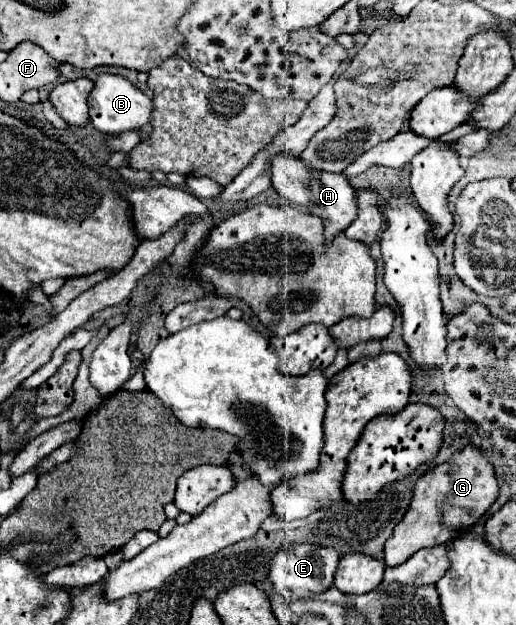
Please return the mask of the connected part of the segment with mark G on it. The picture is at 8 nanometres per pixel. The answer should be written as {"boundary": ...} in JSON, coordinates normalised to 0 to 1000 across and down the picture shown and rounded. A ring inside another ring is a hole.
{"boundary":[[[901,712],[874,728],[866,741],[855,741],[820,757],[800,779],[797,808],[766,843],[762,856],[746,869],[746,904],[766,907],[789,898],[804,882],[820,875],[843,875],[866,869],[874,846],[897,846],[897,840],[921,840],[936,821],[955,808],[967,789],[967,770],[944,728],[921,712]]]}

